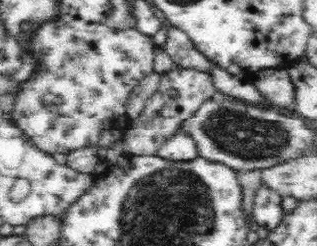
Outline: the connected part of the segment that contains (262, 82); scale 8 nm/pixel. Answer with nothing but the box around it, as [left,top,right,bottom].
[249,68,295,109]

